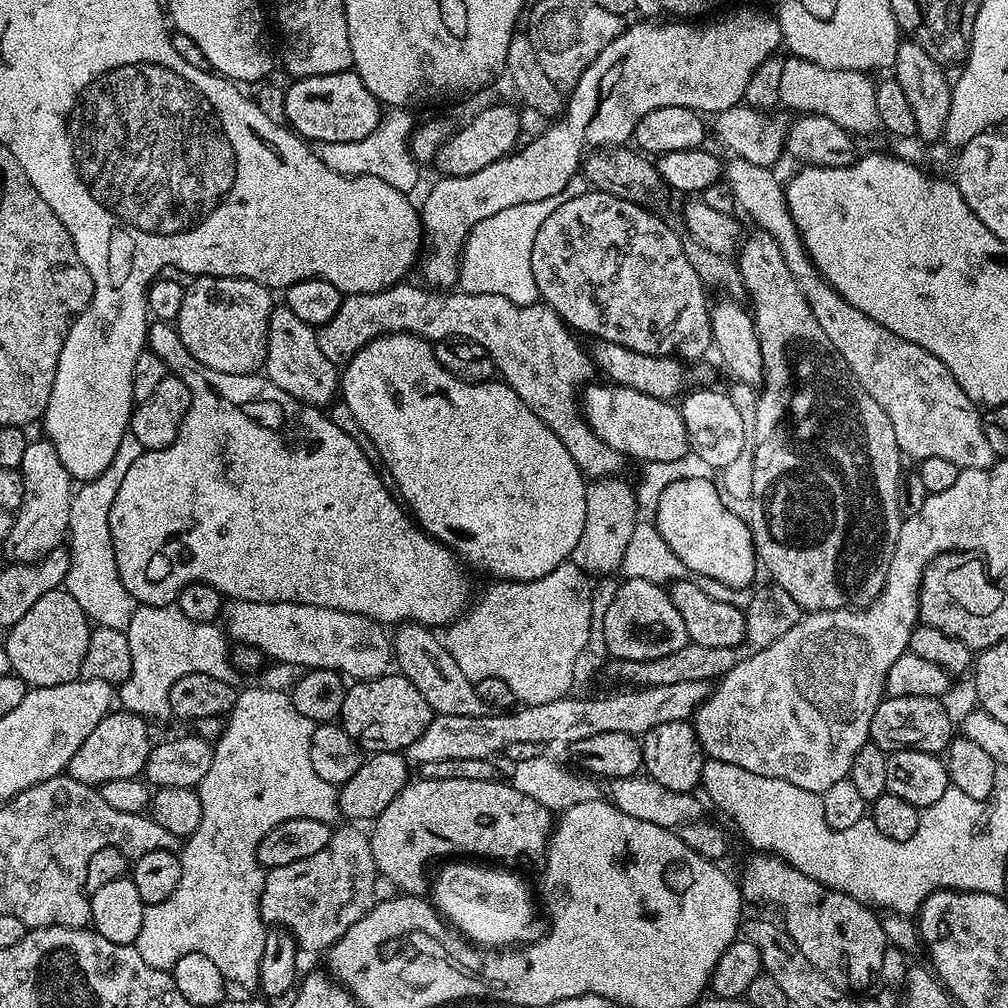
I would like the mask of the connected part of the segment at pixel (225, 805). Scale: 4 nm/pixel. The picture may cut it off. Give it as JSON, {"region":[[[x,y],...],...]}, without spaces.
{"region":[[[253,686],[253,688],[246,689],[245,692],[243,689],[237,695],[236,705],[228,713],[226,723],[215,741],[210,770],[206,774],[206,778],[202,778],[202,782],[198,786],[200,801],[202,802],[202,822],[198,822],[198,830],[194,830],[194,834],[183,841],[178,853],[180,865],[182,866],[182,878],[178,878],[178,886],[174,890],[174,894],[170,894],[170,898],[166,898],[166,902],[150,904],[144,909],[142,930],[138,930],[135,945],[142,954],[142,958],[146,958],[146,962],[150,962],[150,966],[170,970],[178,962],[178,958],[182,958],[186,954],[202,954],[206,958],[210,958],[210,962],[214,962],[214,966],[218,966],[218,970],[224,976],[225,981],[232,983],[233,980],[234,983],[241,984],[244,988],[255,989],[259,985],[262,946],[266,946],[268,928],[264,923],[264,919],[260,917],[260,895],[264,889],[266,872],[265,869],[260,867],[256,857],[258,842],[262,842],[262,838],[266,838],[266,834],[270,834],[270,830],[274,830],[274,826],[278,826],[290,818],[314,818],[332,824],[340,816],[337,785],[322,782],[322,778],[318,778],[318,774],[314,771],[314,766],[310,762],[310,738],[315,729],[316,725],[313,724],[310,718],[305,718],[303,714],[298,714],[298,710],[294,710],[294,702],[288,692]]]}

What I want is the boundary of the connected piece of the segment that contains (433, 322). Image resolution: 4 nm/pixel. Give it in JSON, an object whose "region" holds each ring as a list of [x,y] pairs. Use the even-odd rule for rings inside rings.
{"region":[[[408,283],[391,284],[377,292],[345,295],[342,306],[338,306],[338,314],[316,328],[318,350],[322,350],[330,362],[343,366],[374,338],[395,332],[408,332],[429,342],[446,336],[470,338],[490,354],[499,379],[509,384],[514,394],[518,394],[518,398],[522,398],[522,402],[526,402],[526,406],[558,434],[585,477],[611,477],[620,472],[626,457],[594,434],[592,427],[584,421],[578,399],[598,369],[589,349],[576,341],[577,333],[553,308],[543,302],[515,304],[510,298],[502,298],[502,294],[433,290],[419,283]]]}

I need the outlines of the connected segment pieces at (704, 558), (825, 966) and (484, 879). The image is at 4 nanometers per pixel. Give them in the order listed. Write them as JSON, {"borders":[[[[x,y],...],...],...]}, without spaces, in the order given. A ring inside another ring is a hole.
{"borders":[[[[682,478],[666,486],[658,498],[654,507],[654,523],[685,569],[732,588],[747,589],[756,576],[756,568],[758,572],[754,532],[749,521],[747,524],[727,506],[721,489],[711,479]]],[[[752,854],[744,868],[752,872],[756,889],[745,887],[743,899],[769,900],[780,905],[784,931],[796,943],[798,950],[802,950],[806,962],[810,962],[814,970],[834,982],[834,986],[853,994],[863,993],[863,988],[878,980],[882,954],[890,945],[880,931],[881,917],[865,901],[856,900],[833,888],[819,888],[814,878],[802,874],[802,870],[794,870],[794,866],[771,854]],[[867,936],[868,944],[864,941]]],[[[456,860],[442,866],[445,867],[432,884],[437,909],[473,943],[488,948],[502,948],[523,941],[532,924],[532,902],[527,888],[518,877],[508,873],[511,871],[476,864],[479,863]]]]}

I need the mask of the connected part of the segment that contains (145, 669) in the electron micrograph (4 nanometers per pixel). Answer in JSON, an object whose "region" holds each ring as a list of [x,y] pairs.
{"region":[[[176,604],[139,605],[130,618],[127,633],[132,669],[130,678],[118,688],[118,704],[123,711],[154,722],[169,719],[170,686],[178,678],[186,678],[186,674],[210,674],[210,678],[222,678],[227,684],[237,683],[238,669],[232,665],[229,637],[215,623],[203,624],[186,618]]]}

